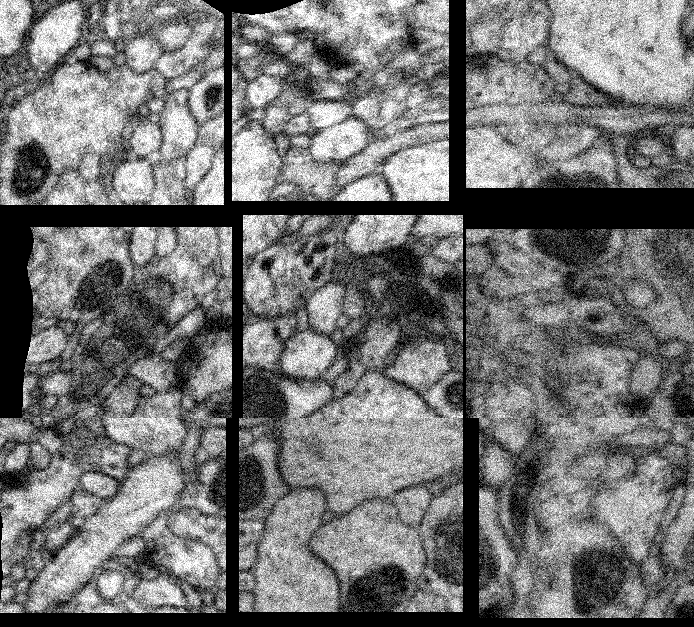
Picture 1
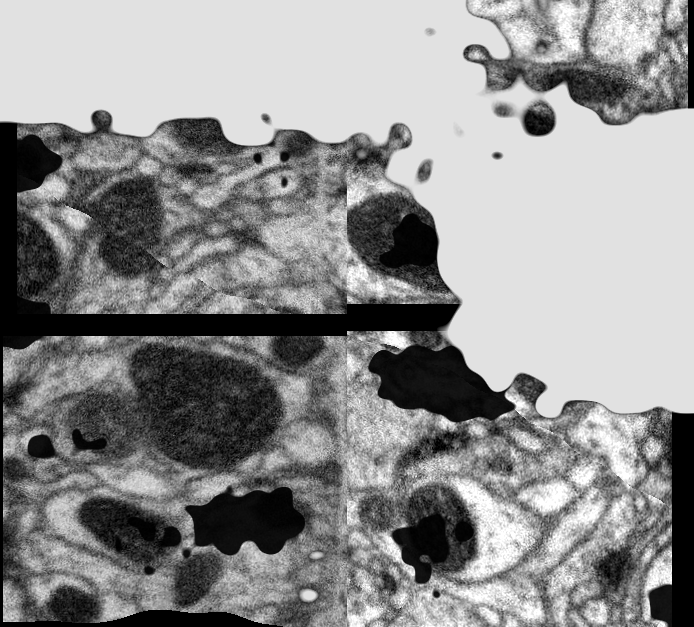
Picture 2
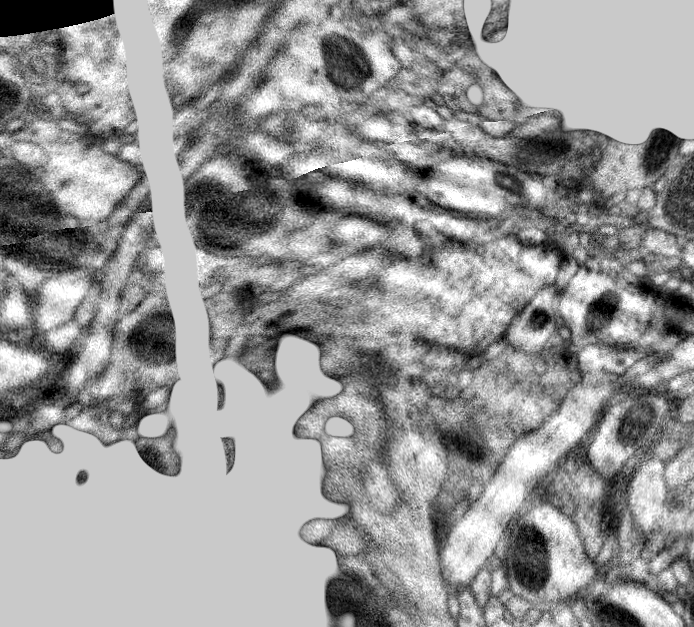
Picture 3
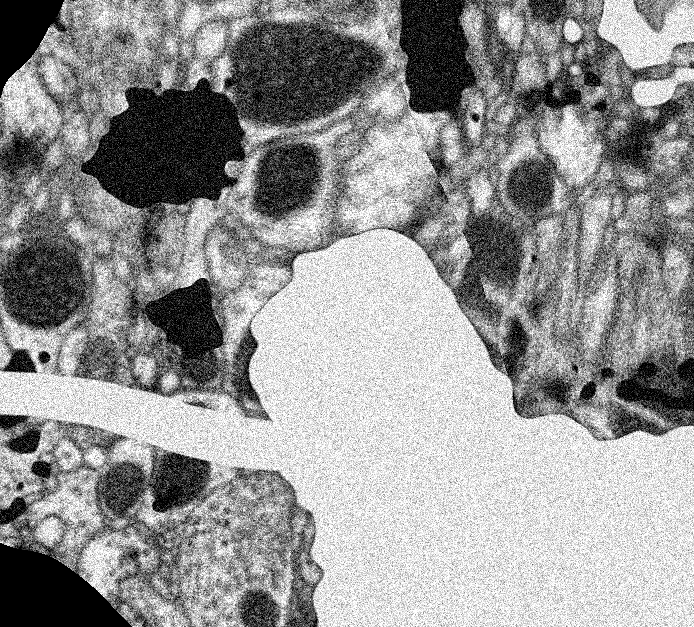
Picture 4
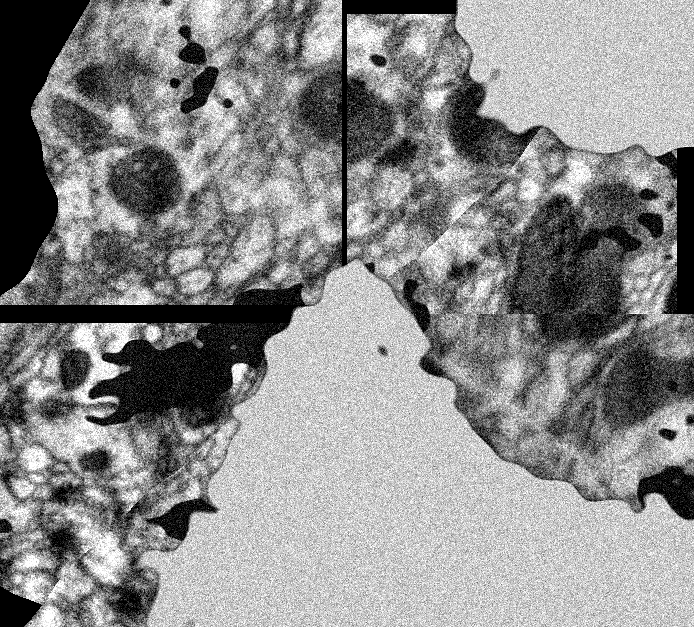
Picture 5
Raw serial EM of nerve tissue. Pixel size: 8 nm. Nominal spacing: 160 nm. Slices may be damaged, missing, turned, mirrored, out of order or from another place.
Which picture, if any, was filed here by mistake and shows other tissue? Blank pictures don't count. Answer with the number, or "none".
1

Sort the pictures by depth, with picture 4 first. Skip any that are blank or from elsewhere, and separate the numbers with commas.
4, 2, 5, 3

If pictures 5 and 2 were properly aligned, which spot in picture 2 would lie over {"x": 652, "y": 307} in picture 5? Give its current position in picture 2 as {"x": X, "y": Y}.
{"x": 157, "y": 492}

